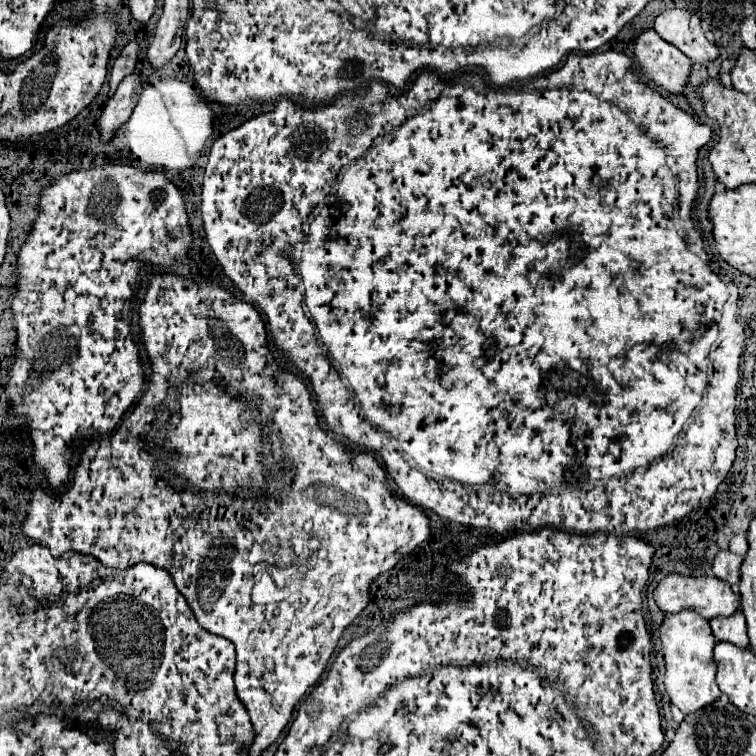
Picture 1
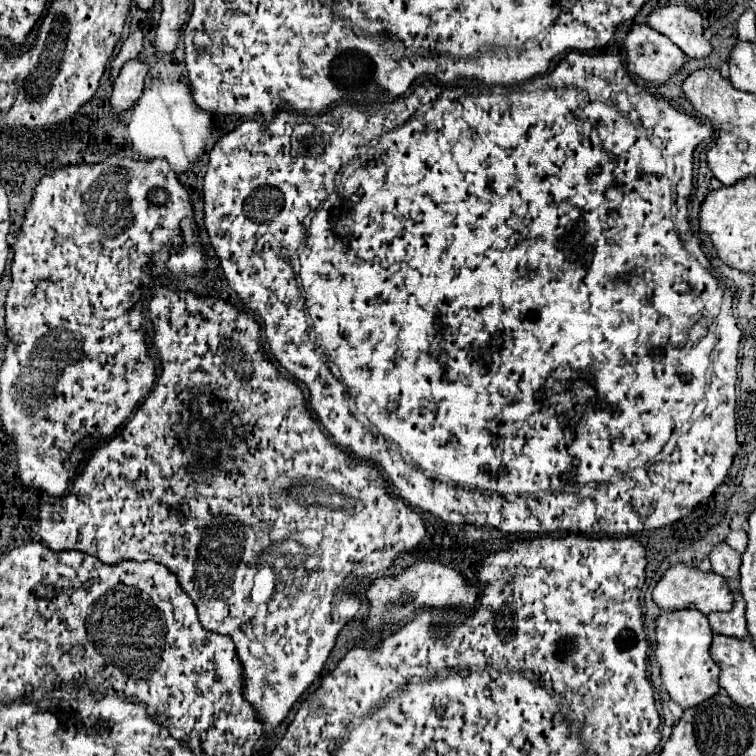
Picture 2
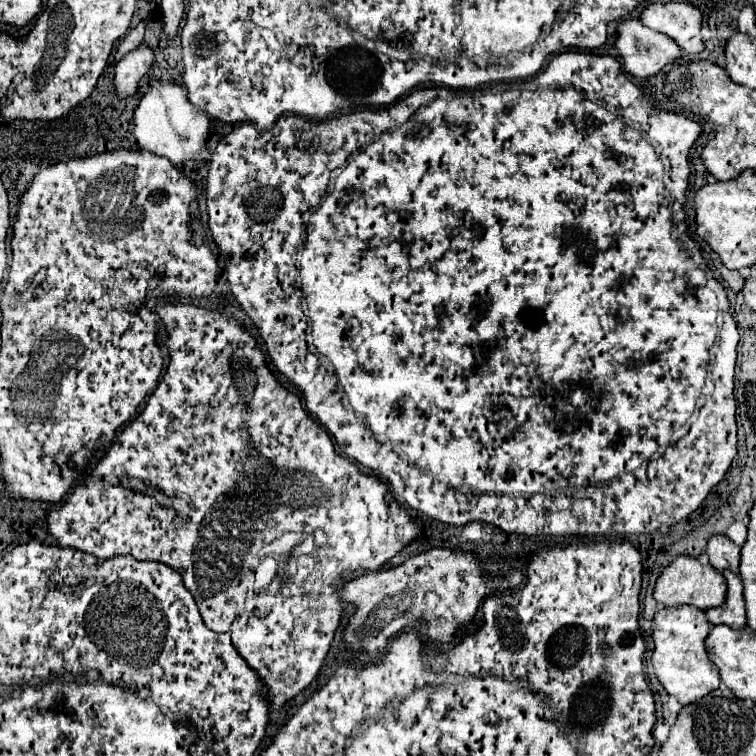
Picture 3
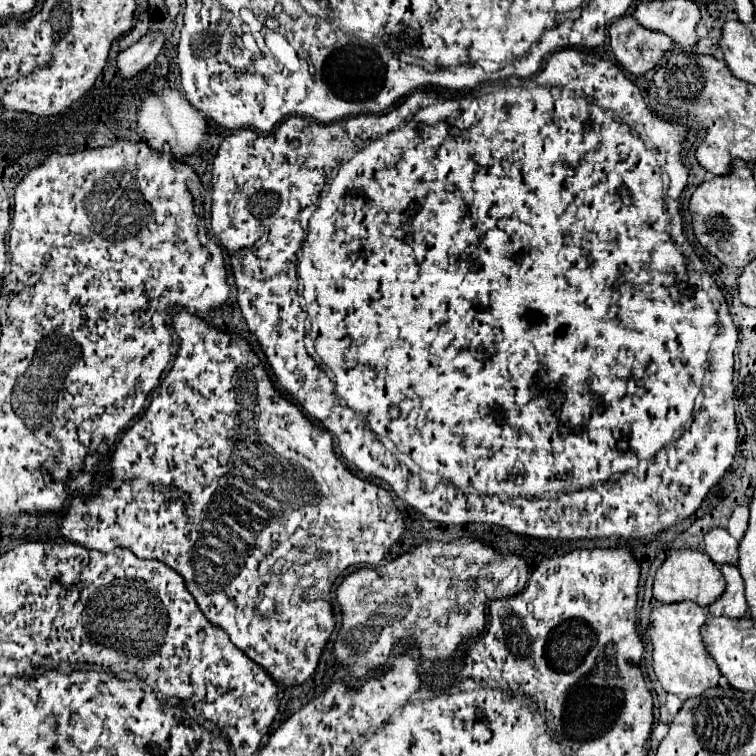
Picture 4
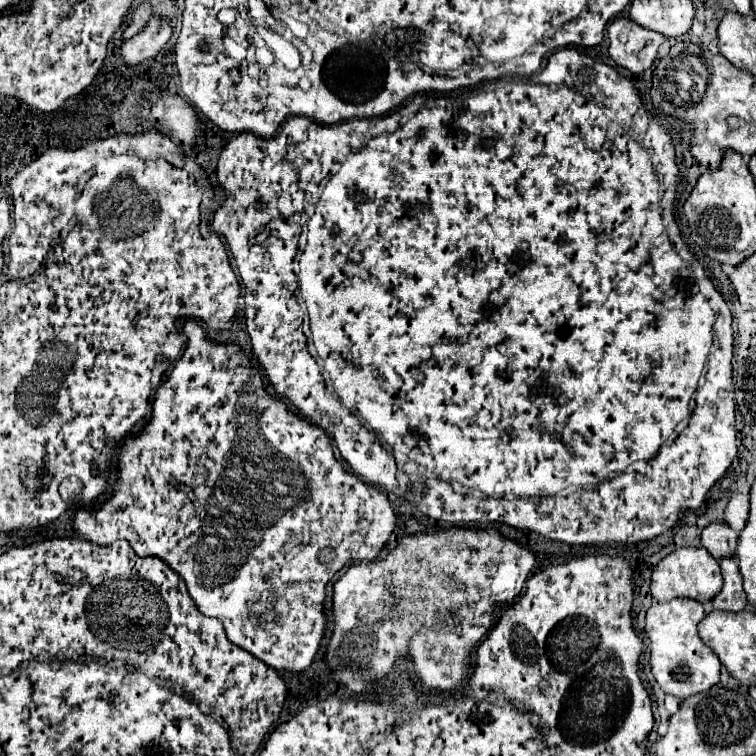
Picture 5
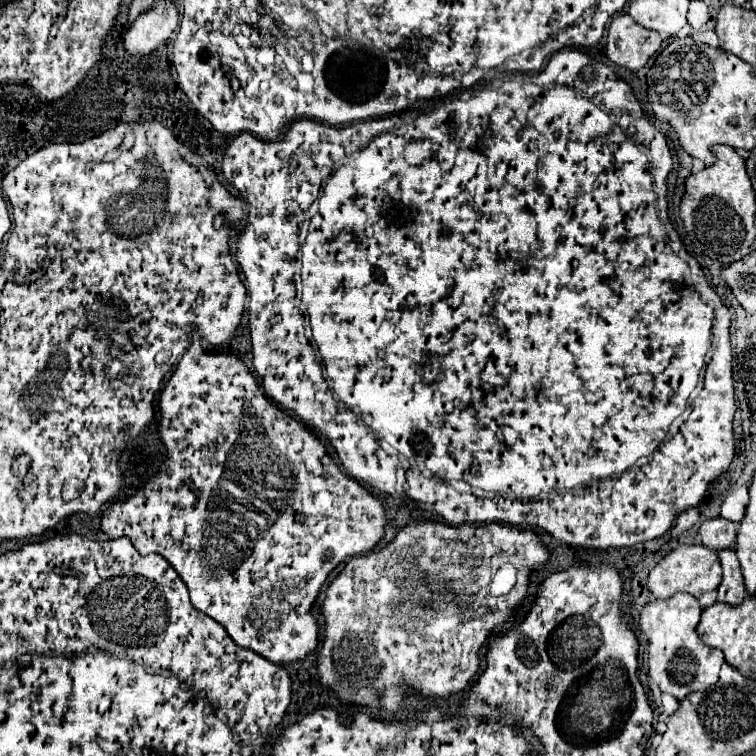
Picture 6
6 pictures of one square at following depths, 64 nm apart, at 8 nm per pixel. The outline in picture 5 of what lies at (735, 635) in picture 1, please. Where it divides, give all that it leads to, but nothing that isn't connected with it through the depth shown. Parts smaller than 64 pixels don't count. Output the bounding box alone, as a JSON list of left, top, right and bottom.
[712,556,748,612]

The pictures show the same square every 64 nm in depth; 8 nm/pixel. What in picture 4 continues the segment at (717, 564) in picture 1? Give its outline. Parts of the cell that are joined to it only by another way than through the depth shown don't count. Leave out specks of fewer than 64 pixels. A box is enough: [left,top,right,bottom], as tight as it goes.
[704,528,738,564]

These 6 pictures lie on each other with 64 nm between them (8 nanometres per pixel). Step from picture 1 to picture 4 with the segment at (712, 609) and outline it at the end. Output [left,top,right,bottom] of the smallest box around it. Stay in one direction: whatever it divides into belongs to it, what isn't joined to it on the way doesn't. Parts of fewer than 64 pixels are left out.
[652,548,724,606]

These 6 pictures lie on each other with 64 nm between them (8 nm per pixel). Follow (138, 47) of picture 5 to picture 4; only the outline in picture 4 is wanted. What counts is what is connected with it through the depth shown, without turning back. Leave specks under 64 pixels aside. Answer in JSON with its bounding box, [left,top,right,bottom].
[118,32,164,78]

